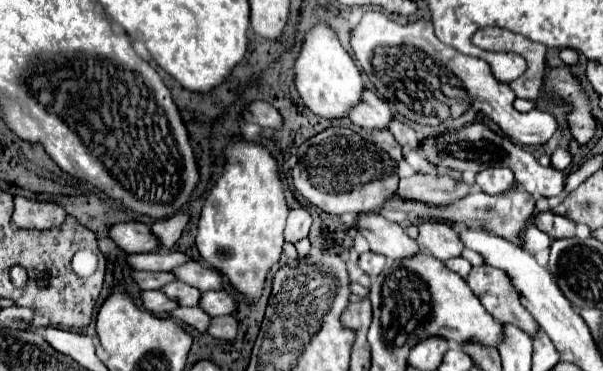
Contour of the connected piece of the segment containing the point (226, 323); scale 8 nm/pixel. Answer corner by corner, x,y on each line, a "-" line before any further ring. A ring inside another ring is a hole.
215,317
213,321
211,321
211,329
209,329
209,335
213,335
213,337
217,337
217,339
227,339
227,341
231,341
231,339
235,339
235,335
237,335
237,325
239,325
239,321
235,319
235,317

